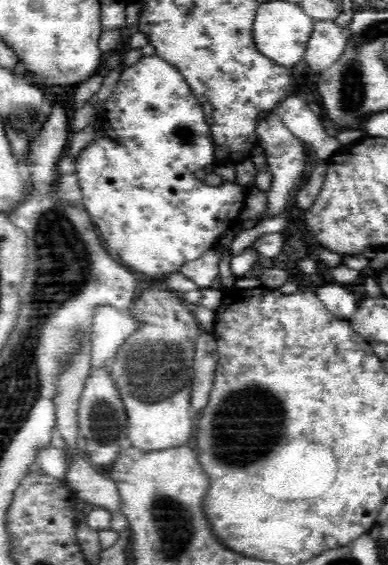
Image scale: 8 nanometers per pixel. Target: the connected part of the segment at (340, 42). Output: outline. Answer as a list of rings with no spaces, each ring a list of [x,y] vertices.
[[[320,19],[312,23],[305,58],[308,58],[316,73],[321,73],[340,58],[346,46],[346,30],[332,19]]]

